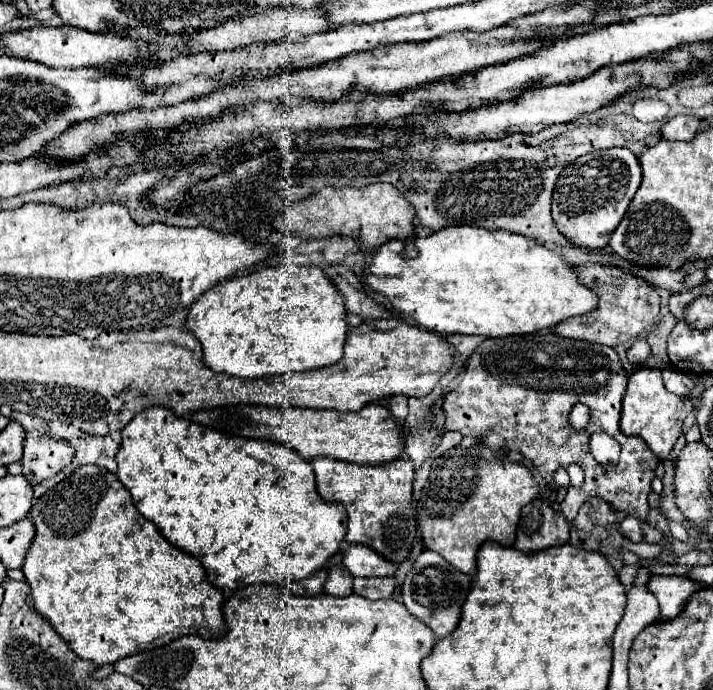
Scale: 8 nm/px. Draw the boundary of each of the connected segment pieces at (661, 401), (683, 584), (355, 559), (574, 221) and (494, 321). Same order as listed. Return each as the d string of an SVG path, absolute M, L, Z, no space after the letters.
M639 368L629 376L629 382L627 382L627 392L623 396L623 406L621 406L619 428L623 430L623 434L643 438L643 442L649 446L649 450L653 450L653 454L659 460L667 460L677 438L683 434L683 420L687 418L687 414L691 410L693 410L691 402L687 402L685 398L681 398L677 394L671 394L665 388L661 370Z
M651 576L647 586L659 600L663 620L675 618L687 604L687 598L697 590L693 580L681 576Z
M359 544L345 546L343 566L351 576L393 576L397 572L397 564L383 560L379 554Z
M609 148L609 150L599 150L585 154L571 162L567 168L561 170L557 178L557 186L553 190L553 204L551 204L551 216L557 226L557 230L575 246L581 248L593 248L593 250L603 250L609 244L611 232L617 228L621 222L623 214L627 212L629 202L633 200L637 188L641 184L641 166L637 156L627 150L627 148Z
M449 226L433 236L415 238L415 246L419 256L407 260L403 258L403 242L387 242L379 248L379 252L375 252L371 266L361 278L369 292L389 300L393 308L437 334L473 334L487 338L533 334L539 330L551 330L567 318L583 316L595 310L599 302L597 294L579 282L575 268L561 254L549 250L533 238L509 230Z

